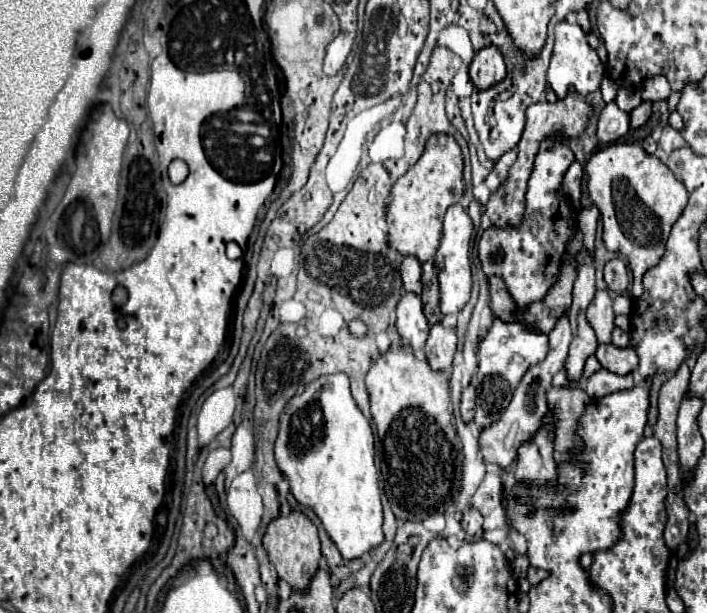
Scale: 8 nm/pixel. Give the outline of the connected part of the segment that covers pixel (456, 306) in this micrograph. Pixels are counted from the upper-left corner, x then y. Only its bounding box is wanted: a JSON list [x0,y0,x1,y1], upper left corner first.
[434,205,472,313]

